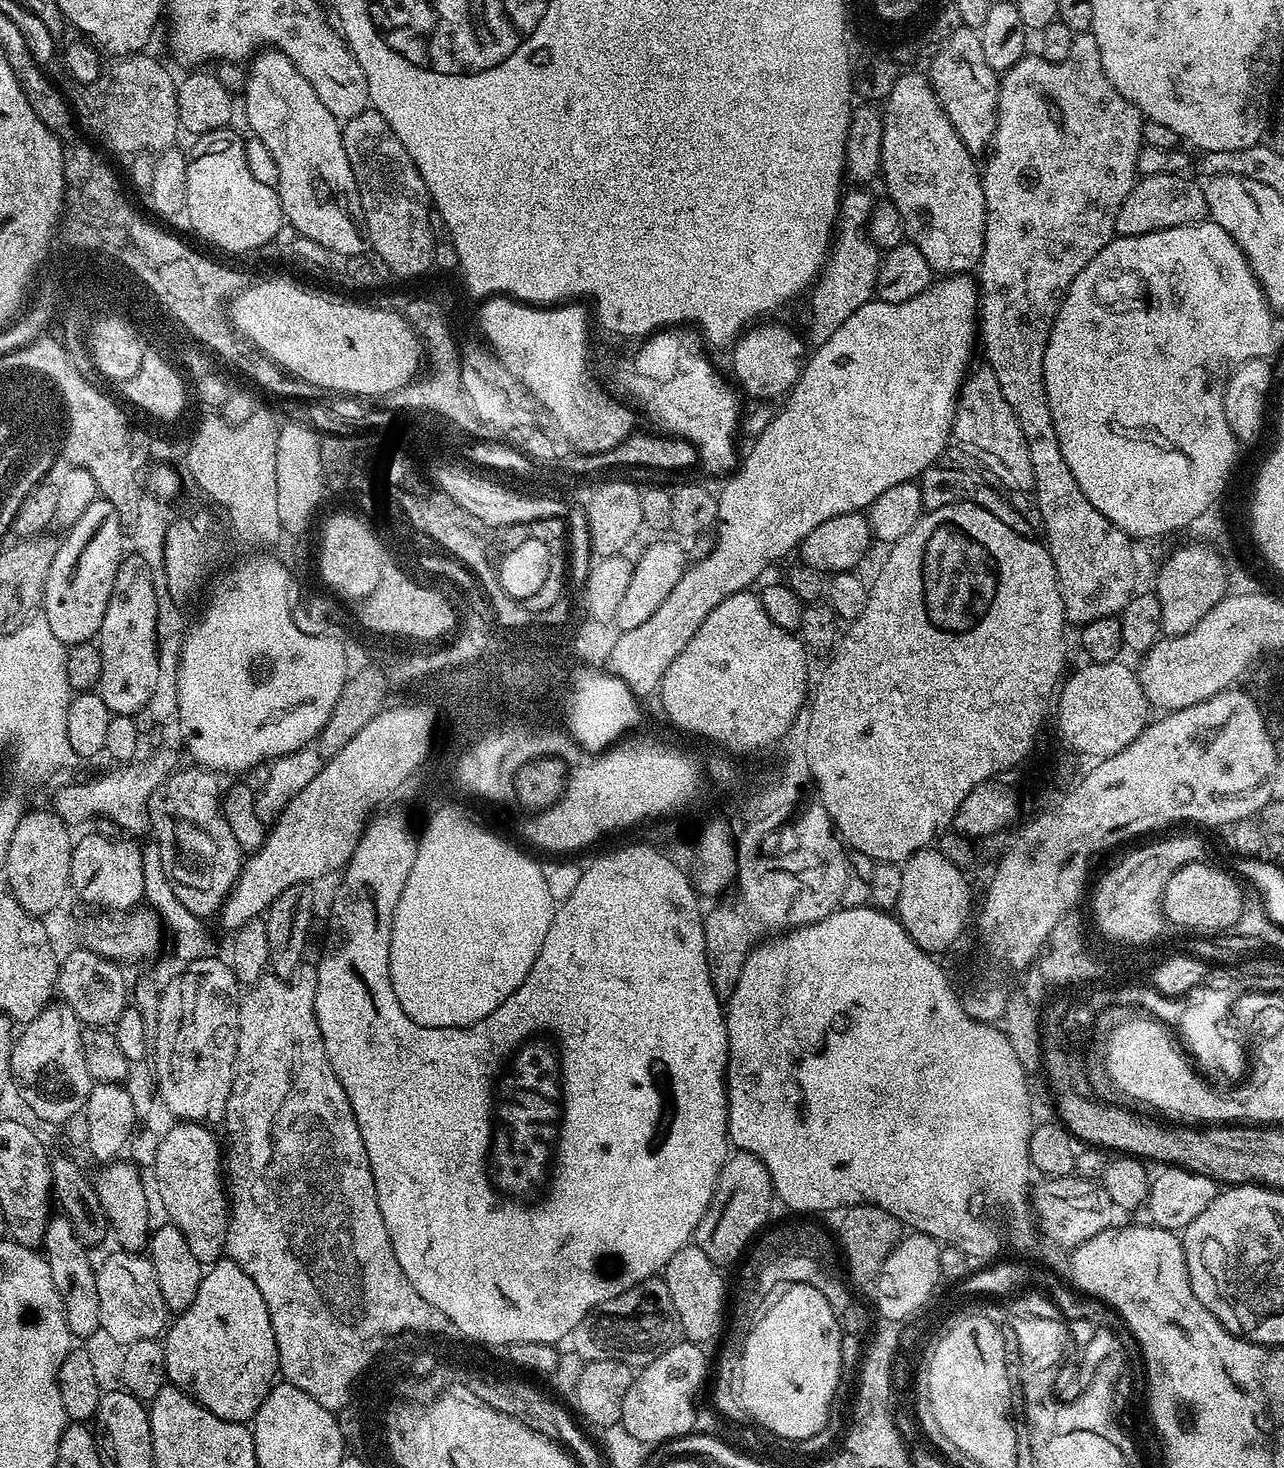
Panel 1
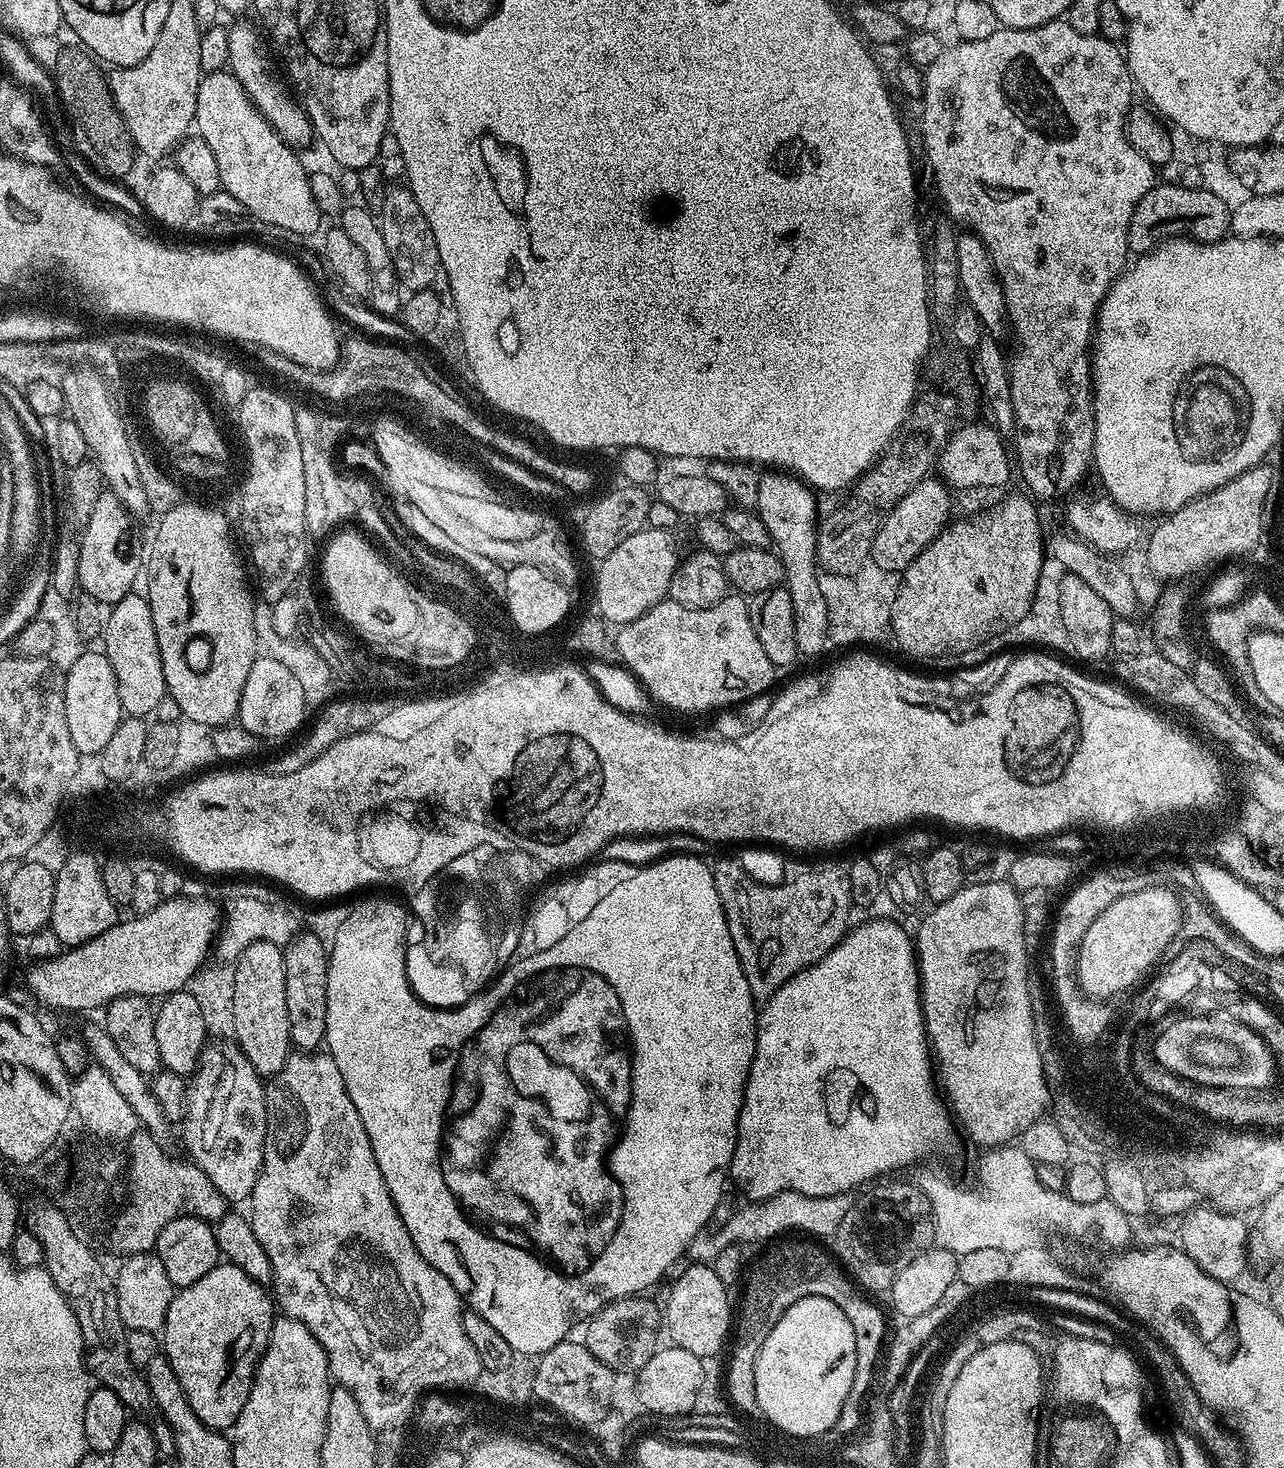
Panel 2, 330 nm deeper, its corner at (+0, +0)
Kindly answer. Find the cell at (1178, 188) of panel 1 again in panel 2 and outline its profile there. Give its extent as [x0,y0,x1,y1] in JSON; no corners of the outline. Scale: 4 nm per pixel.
[1128,182,1230,253]

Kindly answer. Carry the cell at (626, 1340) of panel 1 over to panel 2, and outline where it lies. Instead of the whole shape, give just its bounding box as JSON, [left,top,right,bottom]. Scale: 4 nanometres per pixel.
[582,1294,662,1374]

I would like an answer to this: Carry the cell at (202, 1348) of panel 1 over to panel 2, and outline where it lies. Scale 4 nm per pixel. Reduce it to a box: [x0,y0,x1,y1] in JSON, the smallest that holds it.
[162,1262,274,1429]

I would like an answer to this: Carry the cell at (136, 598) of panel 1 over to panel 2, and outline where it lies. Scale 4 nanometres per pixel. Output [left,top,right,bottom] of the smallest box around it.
[102,590,168,718]

